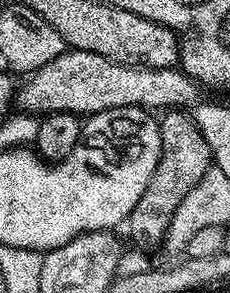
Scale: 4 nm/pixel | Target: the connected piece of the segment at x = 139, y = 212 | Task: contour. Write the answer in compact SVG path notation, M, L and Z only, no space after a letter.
M169 109L160 116L161 152L155 173L143 193L139 197L139 205L131 209L127 220L127 228L141 243L153 243L164 240L169 222L173 220L175 209L187 197L187 193L203 177L203 173L211 165L209 146L203 133L195 125L192 114L181 109Z

